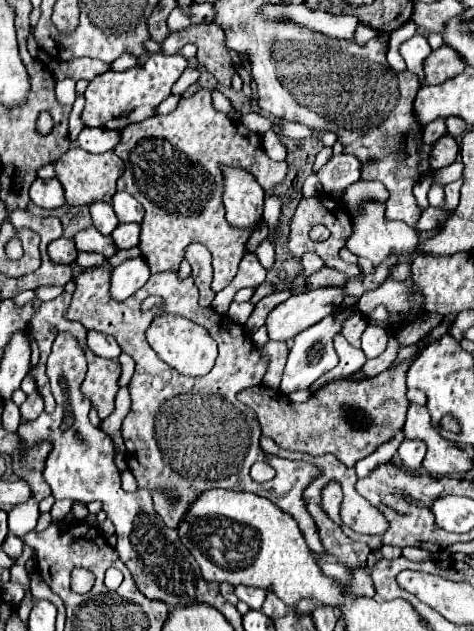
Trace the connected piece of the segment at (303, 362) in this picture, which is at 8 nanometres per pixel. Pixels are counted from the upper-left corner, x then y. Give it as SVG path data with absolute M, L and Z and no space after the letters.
M356 305L342 307L338 313L328 315L320 323L304 329L300 335L294 337L294 345L290 349L290 355L288 355L284 377L282 377L282 383L280 383L280 391L284 391L288 395L288 393L294 393L294 391L300 391L300 389L310 389L310 385L318 377L322 377L328 369L338 365L338 355L334 351L334 335L338 335L342 331L342 323L350 317L352 309L356 309Z

